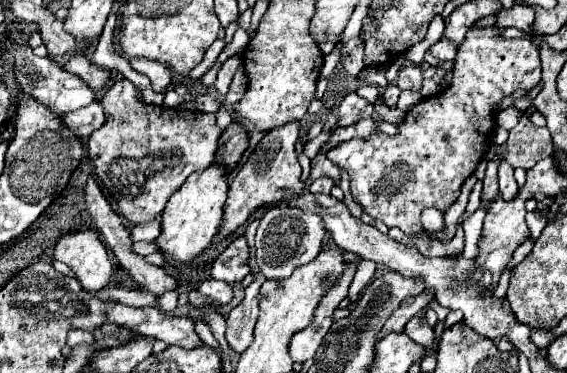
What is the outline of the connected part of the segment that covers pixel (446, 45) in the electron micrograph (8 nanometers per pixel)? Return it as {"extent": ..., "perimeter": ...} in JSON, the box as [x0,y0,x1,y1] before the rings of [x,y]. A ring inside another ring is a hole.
{"extent":[430,39,456,61],"perimeter":[[[440,39],[438,43],[434,43],[432,47],[430,47],[431,54],[440,61],[454,61],[454,57],[456,57],[456,45],[452,45],[452,41],[444,41],[444,39]]]}

